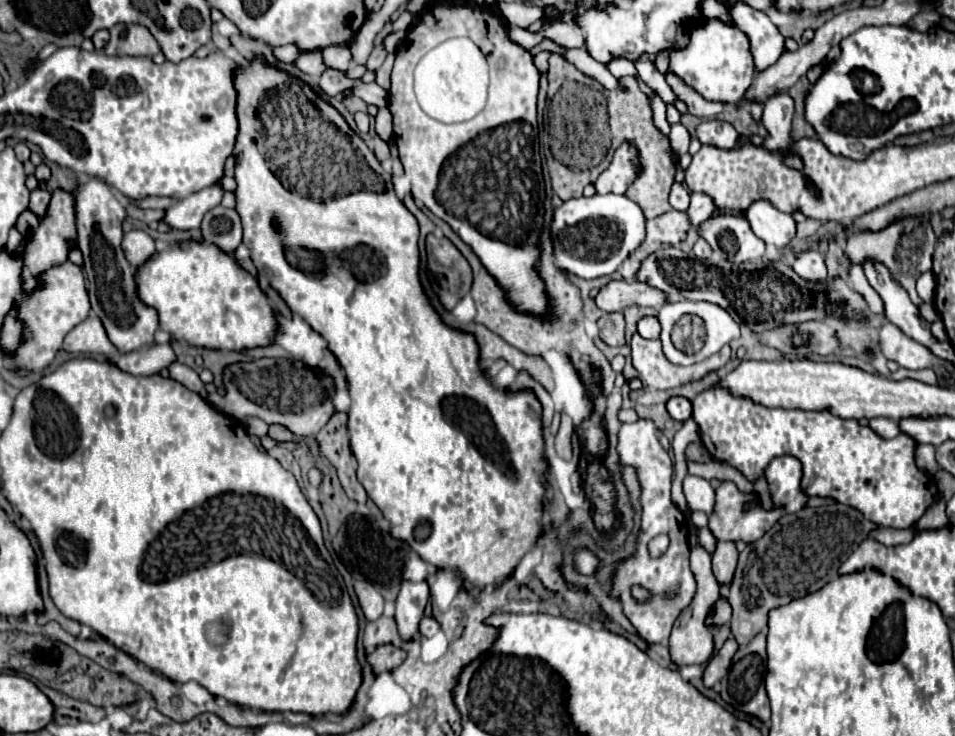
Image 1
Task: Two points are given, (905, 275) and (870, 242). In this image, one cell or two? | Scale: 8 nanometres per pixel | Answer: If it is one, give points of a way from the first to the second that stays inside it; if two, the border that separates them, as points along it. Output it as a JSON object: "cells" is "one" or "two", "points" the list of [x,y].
{"cells":"one","points":[[887,259]]}

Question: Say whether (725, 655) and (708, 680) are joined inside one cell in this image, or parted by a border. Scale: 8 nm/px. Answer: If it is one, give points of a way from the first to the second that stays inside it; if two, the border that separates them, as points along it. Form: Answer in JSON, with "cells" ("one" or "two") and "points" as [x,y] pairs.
{"cells":"one","points":[[717,668]]}

